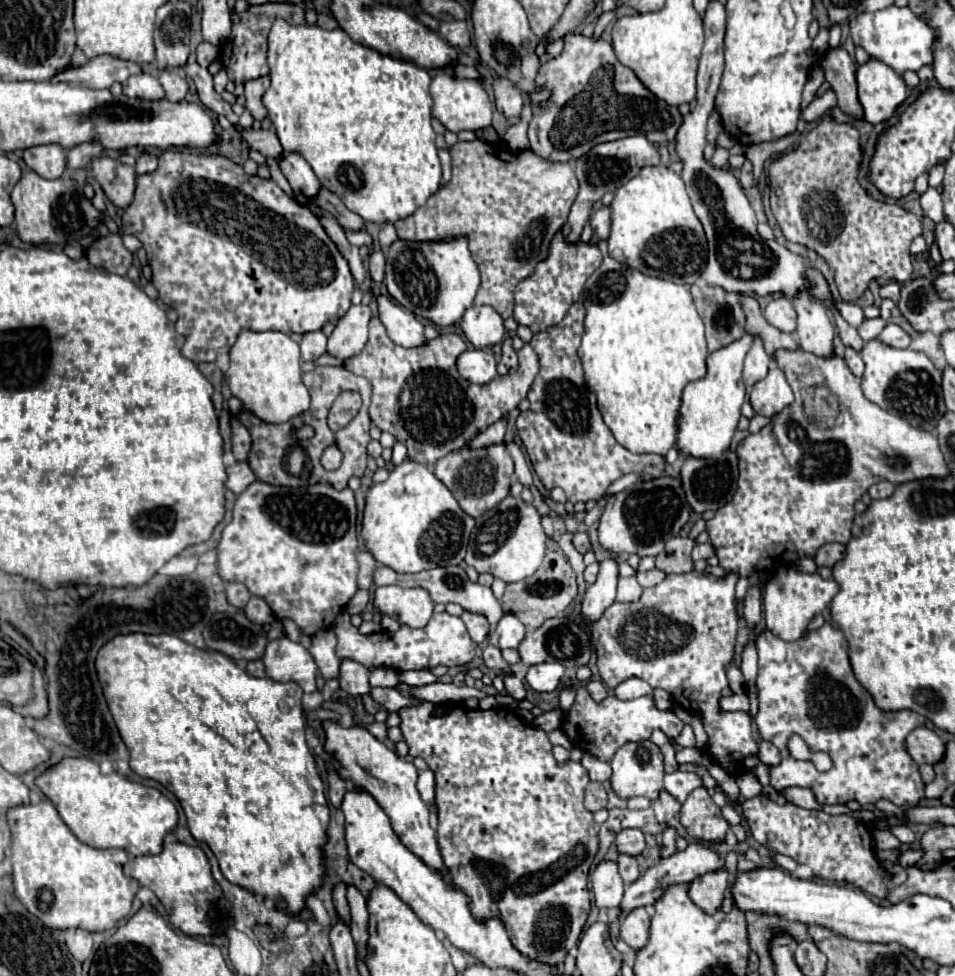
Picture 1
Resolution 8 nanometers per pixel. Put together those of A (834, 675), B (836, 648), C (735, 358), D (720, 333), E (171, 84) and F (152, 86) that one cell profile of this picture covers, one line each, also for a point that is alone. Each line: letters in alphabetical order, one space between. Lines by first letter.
A B
C
D
E
F

